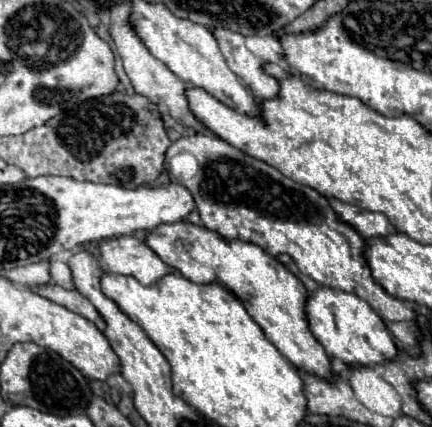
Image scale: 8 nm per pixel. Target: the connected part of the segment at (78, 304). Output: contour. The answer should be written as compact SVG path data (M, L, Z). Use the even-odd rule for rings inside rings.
M47 284L45 288L33 288L33 292L37 292L39 296L43 298L49 298L51 302L87 318L89 322L93 322L101 332L105 330L105 320L101 318L101 314L95 310L95 306L85 298L81 296L77 290L65 290L57 284Z

